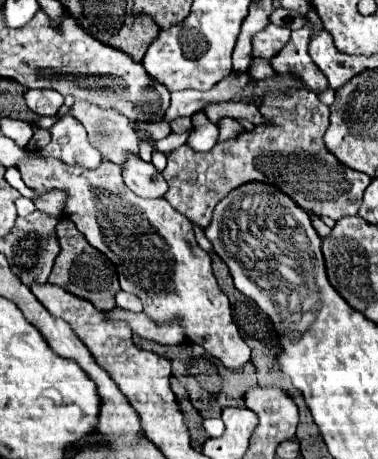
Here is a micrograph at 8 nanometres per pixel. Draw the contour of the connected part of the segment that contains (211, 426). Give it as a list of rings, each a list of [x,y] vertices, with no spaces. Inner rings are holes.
[[[214,418],[214,420],[206,420],[202,426],[204,426],[206,434],[208,434],[208,436],[211,438],[220,437],[222,430],[224,430],[224,424],[222,424],[222,420],[220,420],[220,418]]]

